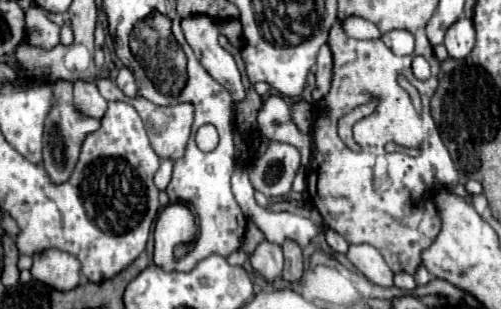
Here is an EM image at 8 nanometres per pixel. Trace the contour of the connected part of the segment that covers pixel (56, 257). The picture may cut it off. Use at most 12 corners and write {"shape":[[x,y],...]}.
{"shape":[[63,250],[33,256],[31,276],[55,290],[79,286],[75,256]]}

